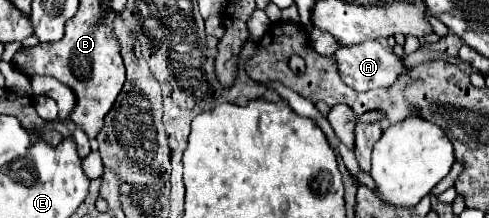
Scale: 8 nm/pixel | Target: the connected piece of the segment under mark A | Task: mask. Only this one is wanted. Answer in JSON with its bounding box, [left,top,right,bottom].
[335,39,409,91]

